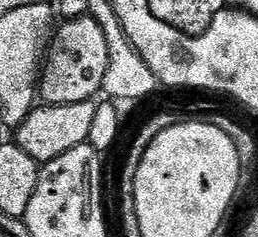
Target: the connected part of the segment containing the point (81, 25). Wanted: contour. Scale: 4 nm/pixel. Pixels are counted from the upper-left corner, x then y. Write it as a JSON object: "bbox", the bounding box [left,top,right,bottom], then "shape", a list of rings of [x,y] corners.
{"bbox":[40,16,108,106],"shape":[[[89,16],[65,19],[51,37],[44,65],[40,71],[41,101],[47,106],[59,106],[60,104],[80,104],[97,99],[96,96],[100,94],[104,84],[104,72],[108,72],[108,40],[100,24],[96,24],[96,20]]]}

